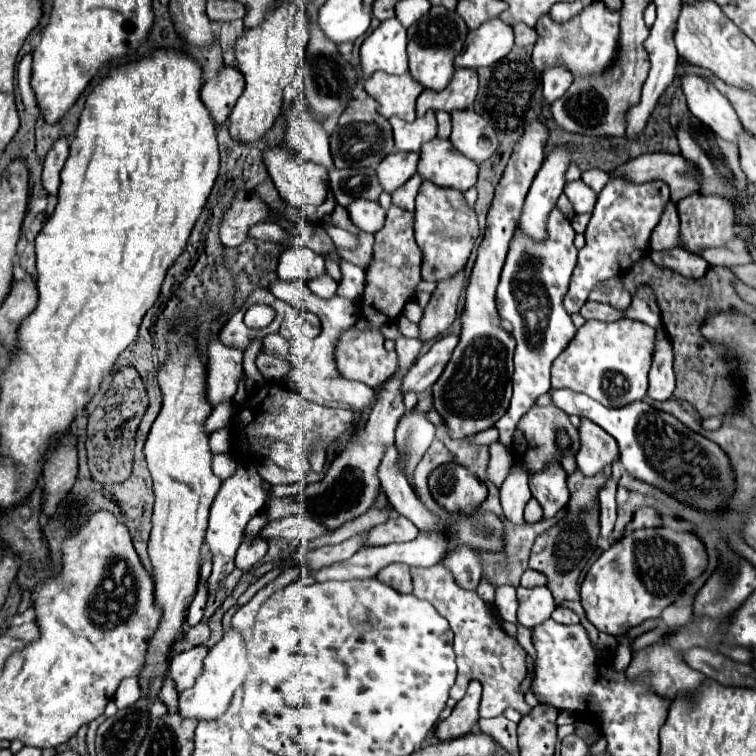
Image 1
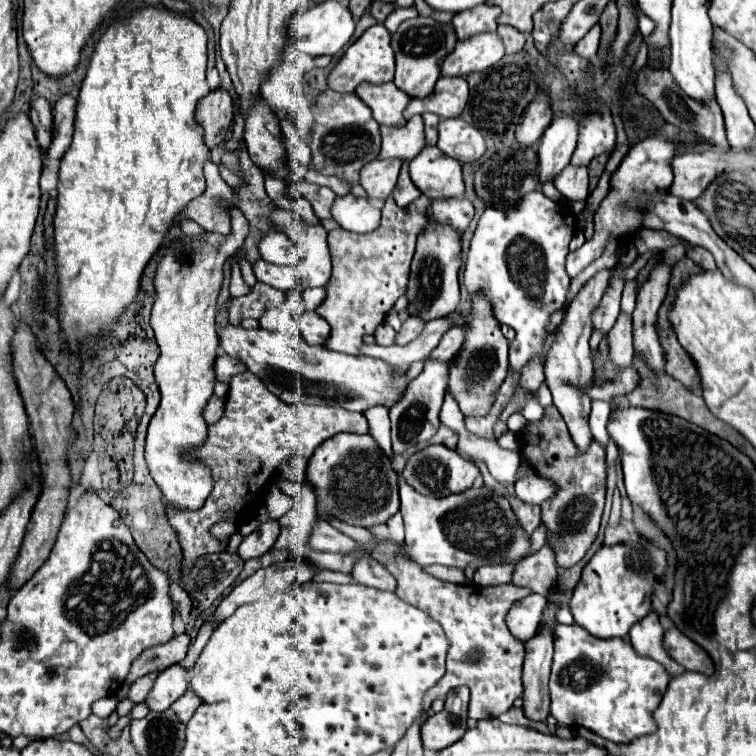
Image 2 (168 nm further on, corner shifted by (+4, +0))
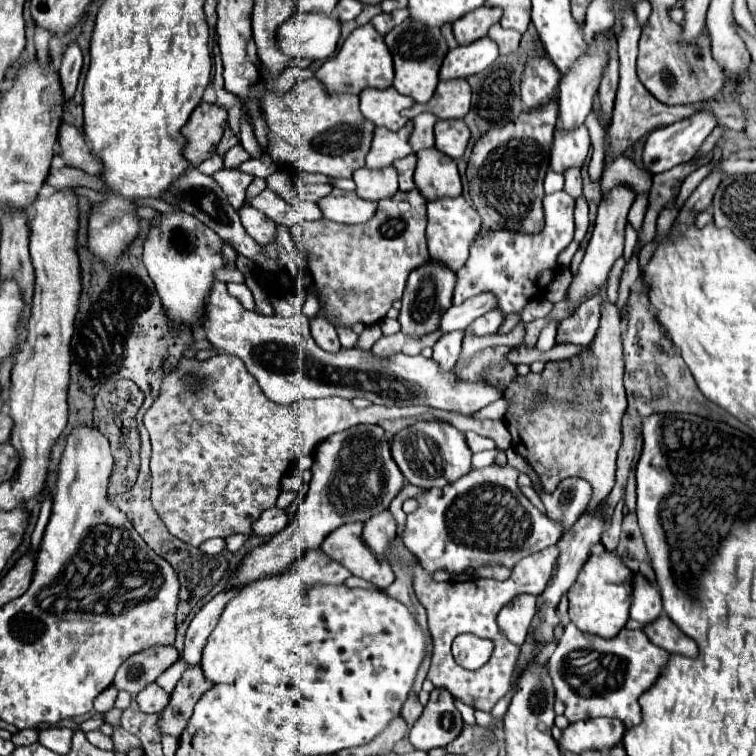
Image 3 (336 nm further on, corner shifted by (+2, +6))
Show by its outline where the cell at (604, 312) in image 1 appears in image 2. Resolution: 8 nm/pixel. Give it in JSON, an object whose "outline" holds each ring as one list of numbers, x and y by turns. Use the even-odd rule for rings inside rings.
{"outline":[[600,270,598,274,594,274,576,294,576,298,570,302,564,322,560,324,558,332,556,332,556,340,550,346,548,354,546,354,546,364,544,364,544,374,546,374,546,384,552,392,554,398,554,406,558,408,558,412,562,414,564,422,568,424,568,430,576,442,576,446,580,450,586,450,592,442,592,432,588,426,588,416,590,416,590,384,594,378,594,370,592,370,592,354,588,348,588,340,592,334,592,320,590,314,592,310,600,304,604,290,608,288,608,280,610,280,610,270]]}

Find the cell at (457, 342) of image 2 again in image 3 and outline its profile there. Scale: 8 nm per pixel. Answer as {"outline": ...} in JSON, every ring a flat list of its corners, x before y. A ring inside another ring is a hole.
{"outline":[[490,310,488,314,476,318,464,332,472,332,474,336,484,336,484,334,494,334,504,320,504,314,500,310]]}

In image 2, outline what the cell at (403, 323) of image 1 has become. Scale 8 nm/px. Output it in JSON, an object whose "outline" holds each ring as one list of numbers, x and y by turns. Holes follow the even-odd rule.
{"outline":[[382,322,374,332,376,344,394,344,394,336,396,336,396,332,388,322]]}

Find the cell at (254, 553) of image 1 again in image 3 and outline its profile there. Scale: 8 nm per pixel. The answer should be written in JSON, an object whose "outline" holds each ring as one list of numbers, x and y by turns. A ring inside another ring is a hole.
{"outline":[[270,508,260,514,260,518,254,522,252,534,254,536,276,536,280,530,284,530,288,524,288,514,282,508]]}

